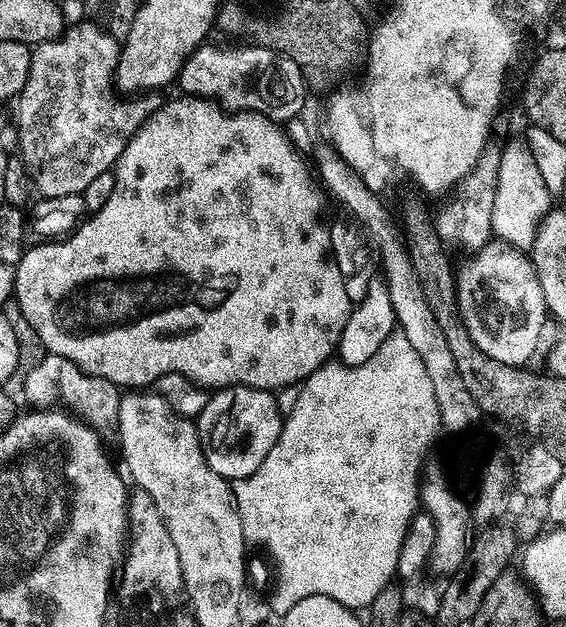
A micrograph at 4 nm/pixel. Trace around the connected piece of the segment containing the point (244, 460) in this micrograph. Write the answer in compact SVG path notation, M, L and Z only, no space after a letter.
M222 387L211 396L202 417L195 420L204 456L214 473L225 477L247 477L258 469L260 460L280 442L284 419L279 415L272 391L261 392L257 387Z

